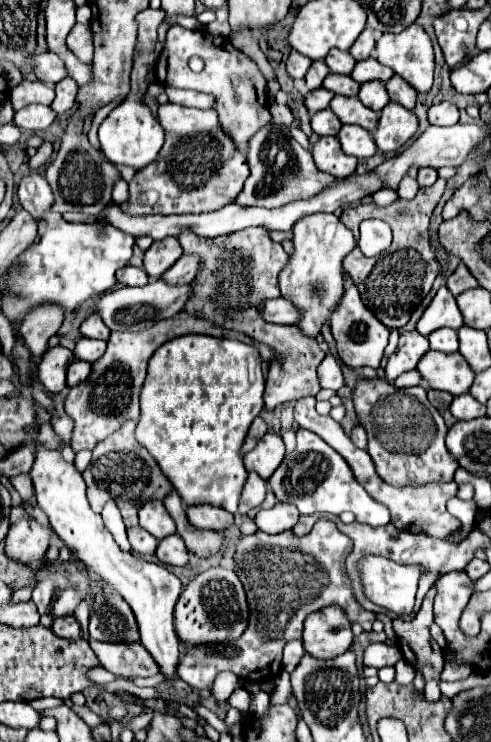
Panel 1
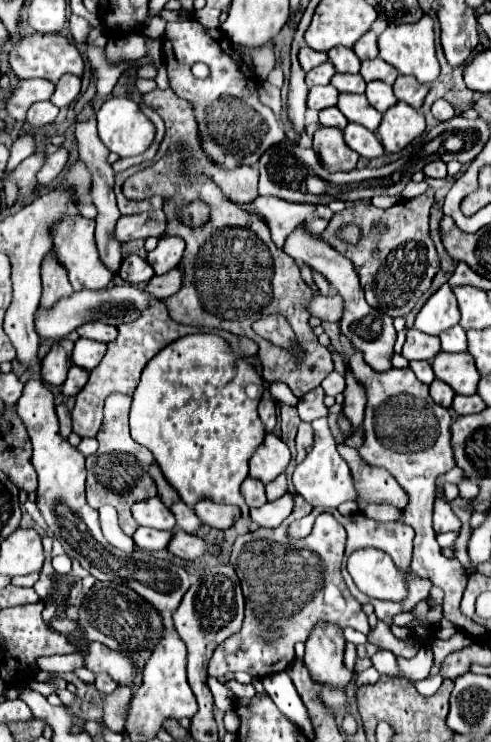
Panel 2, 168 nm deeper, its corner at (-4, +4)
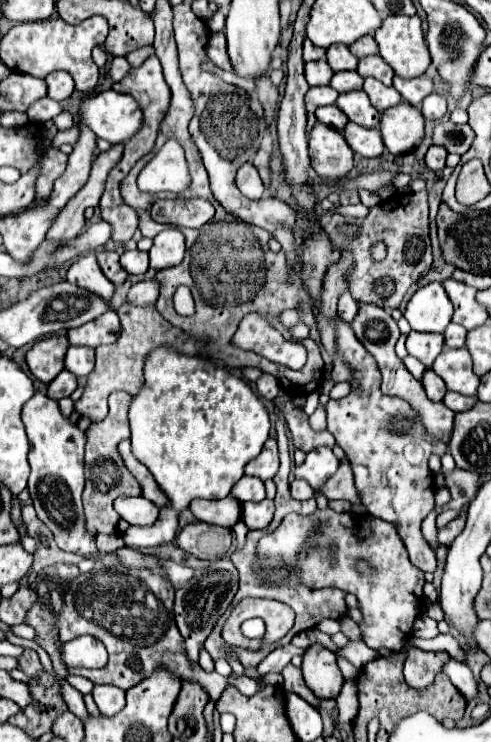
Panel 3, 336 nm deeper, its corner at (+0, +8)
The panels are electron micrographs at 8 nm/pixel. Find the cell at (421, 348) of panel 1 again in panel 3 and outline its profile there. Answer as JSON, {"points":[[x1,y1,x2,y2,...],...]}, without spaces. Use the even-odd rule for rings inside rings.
{"points":[[410,331,408,341,406,341,406,349,408,349,408,353,412,357,422,361,430,369,434,359,444,349,444,337,440,333,416,333,416,331]]}

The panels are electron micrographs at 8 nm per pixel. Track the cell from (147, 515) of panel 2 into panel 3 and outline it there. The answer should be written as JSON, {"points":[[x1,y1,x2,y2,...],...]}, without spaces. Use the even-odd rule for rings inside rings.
{"points":[[118,497,114,509,122,515,124,521,140,527,152,525,156,521,156,515,160,513,160,509,144,497]]}

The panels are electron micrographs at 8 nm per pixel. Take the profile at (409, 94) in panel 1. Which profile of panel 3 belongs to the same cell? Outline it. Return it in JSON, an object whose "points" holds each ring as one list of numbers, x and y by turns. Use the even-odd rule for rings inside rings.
{"points":[[394,75,394,87,404,101,408,101,414,107,420,107,422,99,432,93,432,79,428,79,426,75,420,75,414,79,404,79]]}

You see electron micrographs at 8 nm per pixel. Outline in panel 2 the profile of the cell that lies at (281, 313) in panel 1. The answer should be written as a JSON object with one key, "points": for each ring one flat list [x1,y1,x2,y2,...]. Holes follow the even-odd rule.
{"points":[[314,295,312,301,308,303,308,313,312,317,318,317,322,321,340,321,340,309,342,309,342,299,338,295,332,297,322,297]]}

